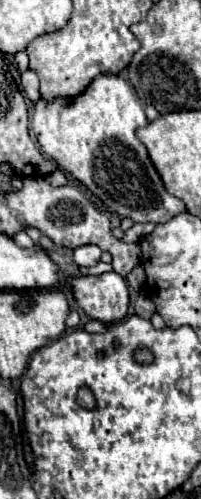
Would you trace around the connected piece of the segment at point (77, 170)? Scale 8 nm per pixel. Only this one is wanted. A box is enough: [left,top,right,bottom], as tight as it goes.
[32,74,184,222]

